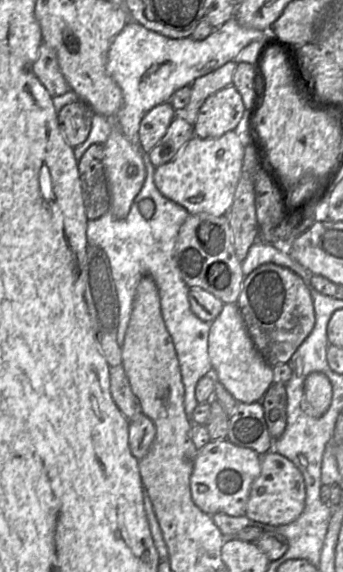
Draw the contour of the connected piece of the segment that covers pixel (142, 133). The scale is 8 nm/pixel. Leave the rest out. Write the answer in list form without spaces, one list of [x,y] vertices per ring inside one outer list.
[[[167,102],[155,106],[142,118],[138,131],[142,151],[148,154],[155,147],[177,113]]]

